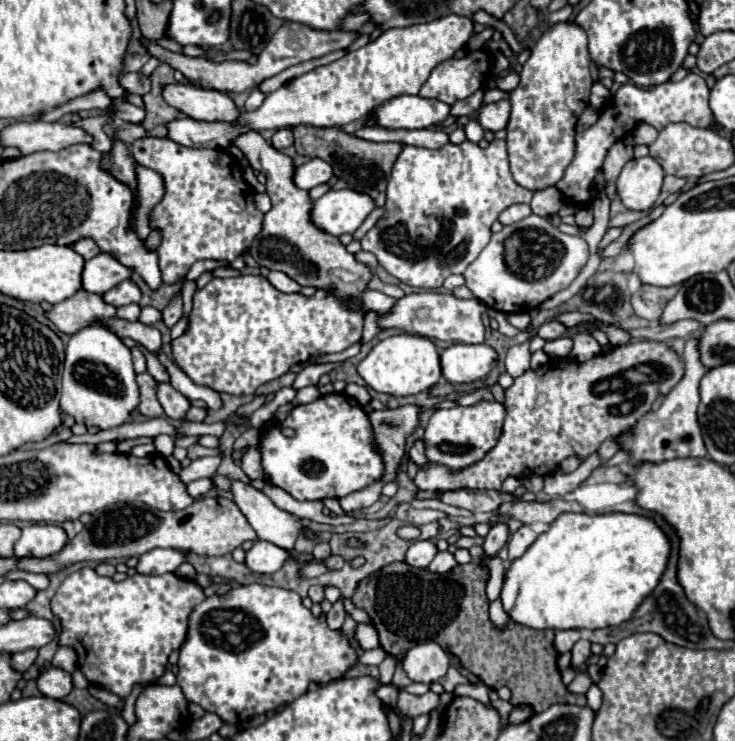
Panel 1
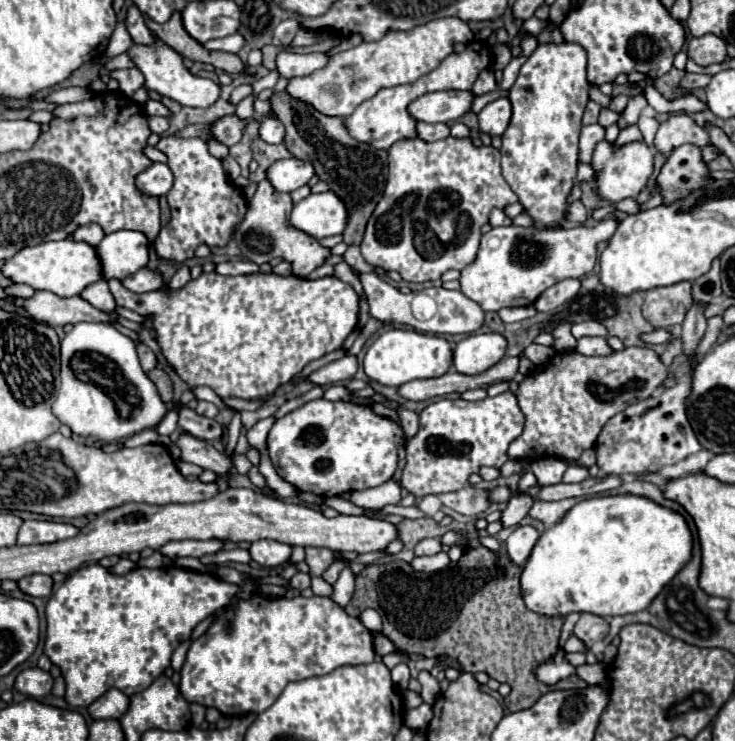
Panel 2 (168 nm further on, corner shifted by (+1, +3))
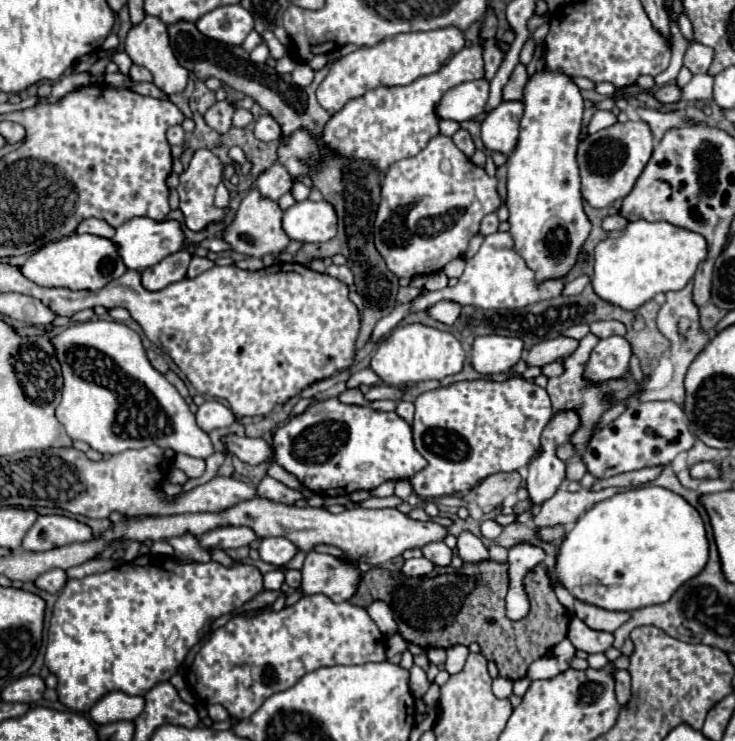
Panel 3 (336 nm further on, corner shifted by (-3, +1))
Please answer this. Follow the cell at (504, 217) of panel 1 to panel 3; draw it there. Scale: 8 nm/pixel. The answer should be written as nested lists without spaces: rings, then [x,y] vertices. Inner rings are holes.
[[[489,213],[483,221],[481,221],[481,231],[483,235],[491,235],[499,229],[499,219],[497,219],[497,213]]]

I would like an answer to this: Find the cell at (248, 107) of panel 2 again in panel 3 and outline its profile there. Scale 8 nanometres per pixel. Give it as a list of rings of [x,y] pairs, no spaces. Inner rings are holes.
[[[237,109],[233,115],[233,127],[247,127],[253,123],[253,113],[249,109]]]

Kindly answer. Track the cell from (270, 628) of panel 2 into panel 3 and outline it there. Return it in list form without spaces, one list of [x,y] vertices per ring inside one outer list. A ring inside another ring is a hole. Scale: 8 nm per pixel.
[[[305,595],[295,605],[281,611],[261,609],[253,617],[237,615],[227,625],[219,627],[195,655],[187,671],[187,685],[205,703],[223,705],[233,719],[247,719],[253,715],[253,711],[257,711],[257,707],[261,707],[261,703],[265,703],[265,699],[289,689],[305,673],[321,667],[361,665],[369,661],[385,661],[385,637],[369,613],[363,607],[351,605],[349,601],[335,603],[325,595]]]

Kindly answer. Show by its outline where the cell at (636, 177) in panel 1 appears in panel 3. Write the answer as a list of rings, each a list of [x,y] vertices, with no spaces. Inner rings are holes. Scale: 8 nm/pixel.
[[[643,121],[615,123],[595,135],[587,135],[587,139],[579,143],[577,151],[583,199],[591,207],[607,207],[617,199],[625,199],[625,195],[629,195],[633,183],[637,183],[641,171],[645,169],[645,163],[651,159],[651,153],[653,135]]]

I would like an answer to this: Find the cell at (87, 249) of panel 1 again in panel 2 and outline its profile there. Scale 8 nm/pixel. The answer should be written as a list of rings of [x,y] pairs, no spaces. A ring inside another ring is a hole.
[[[97,223],[81,225],[81,227],[73,233],[75,241],[85,241],[85,243],[89,243],[89,245],[93,245],[93,247],[97,247],[97,245],[101,243],[103,235],[105,235],[105,233],[103,233],[103,229],[101,229]]]

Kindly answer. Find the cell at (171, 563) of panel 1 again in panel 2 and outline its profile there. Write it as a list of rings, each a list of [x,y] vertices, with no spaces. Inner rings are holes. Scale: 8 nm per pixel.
[[[207,539],[207,541],[171,541],[163,545],[159,551],[171,559],[175,557],[203,557],[221,551],[225,541],[221,539]]]

